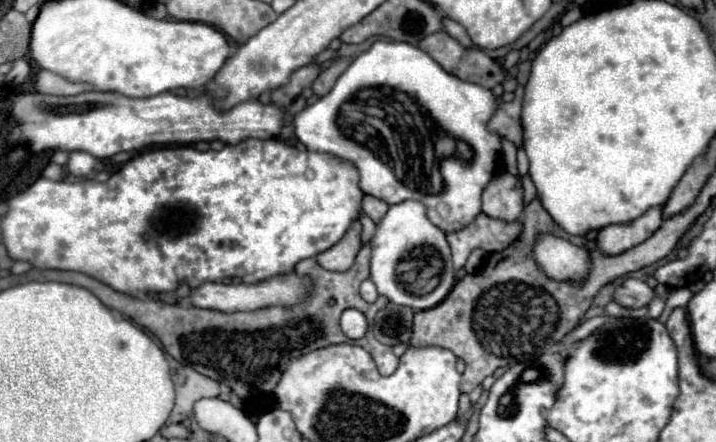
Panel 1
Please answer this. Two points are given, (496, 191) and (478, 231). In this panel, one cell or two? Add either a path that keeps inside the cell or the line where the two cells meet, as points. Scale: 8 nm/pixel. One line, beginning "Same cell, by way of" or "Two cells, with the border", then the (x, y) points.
Two cells, with the border (482, 213), (484, 213), (484, 215), (487, 215), (488, 217), (491, 217), (492, 219), (506, 221), (506, 223), (513, 223), (514, 221), (522, 219)

